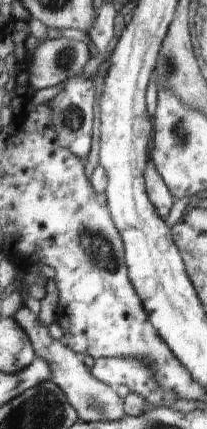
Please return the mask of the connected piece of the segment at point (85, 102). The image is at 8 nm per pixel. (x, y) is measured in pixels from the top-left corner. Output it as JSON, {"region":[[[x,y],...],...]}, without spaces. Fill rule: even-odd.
{"region":[[[73,75],[51,101],[51,125],[57,132],[57,143],[72,153],[75,157],[86,159],[91,149],[91,133],[93,127],[93,105],[95,105],[95,90],[91,78]]]}

